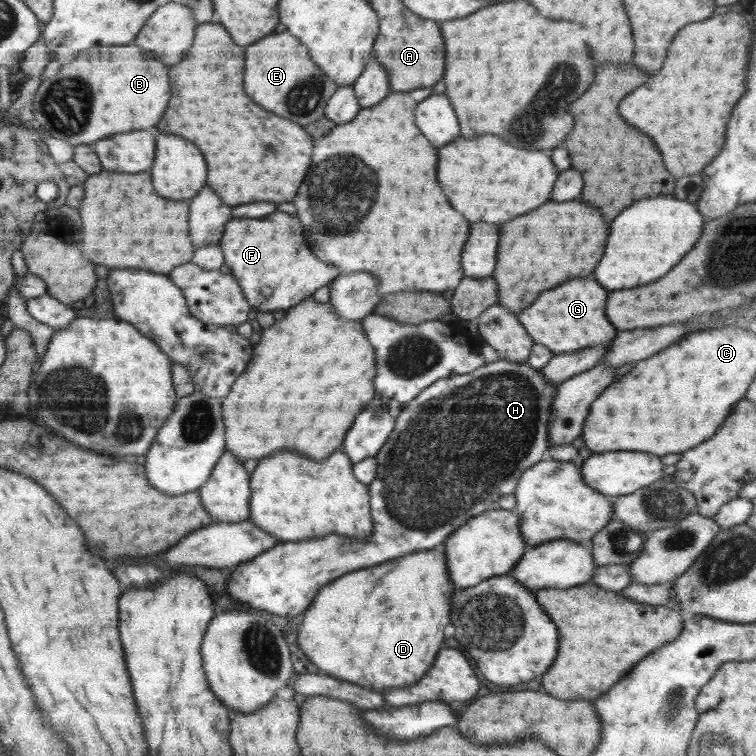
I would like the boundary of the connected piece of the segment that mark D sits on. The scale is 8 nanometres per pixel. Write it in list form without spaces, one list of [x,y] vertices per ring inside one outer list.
[[[444,544],[401,556],[398,560],[392,559],[390,562],[384,562],[384,564],[374,566],[374,568],[364,568],[364,570],[350,572],[348,576],[340,576],[340,580],[334,580],[317,592],[312,605],[301,615],[296,626],[296,630],[300,630],[297,643],[302,646],[303,653],[312,660],[312,664],[316,664],[324,673],[334,677],[340,676],[340,678],[350,680],[350,682],[354,682],[354,678],[356,678],[356,684],[370,690],[376,690],[376,692],[382,692],[384,686],[386,688],[408,687],[408,684],[413,685],[416,680],[419,681],[424,676],[424,672],[428,672],[436,654],[438,654],[438,650],[440,650],[440,644],[444,642],[444,628],[450,624],[450,604],[455,589],[446,566],[446,547],[444,547]]]

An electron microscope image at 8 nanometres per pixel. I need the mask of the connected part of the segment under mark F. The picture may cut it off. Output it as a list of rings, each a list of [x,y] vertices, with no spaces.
[[[276,212],[276,214],[270,214],[268,218],[254,218],[254,220],[252,218],[234,218],[226,224],[226,229],[218,245],[222,249],[224,262],[232,269],[231,274],[236,277],[236,281],[252,309],[262,312],[287,311],[312,296],[318,288],[330,284],[340,275],[336,265],[324,264],[324,261],[320,262],[310,252],[302,234],[304,234],[302,224],[296,220],[296,216],[286,214],[286,212]]]

